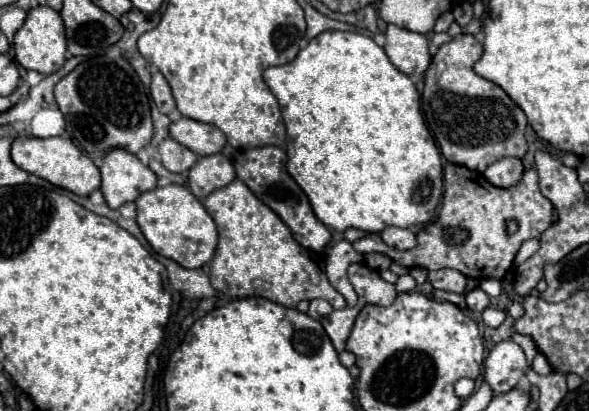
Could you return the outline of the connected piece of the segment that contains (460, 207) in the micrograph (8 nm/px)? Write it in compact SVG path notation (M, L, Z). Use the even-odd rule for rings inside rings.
M448 163L444 167L444 201L440 207L440 217L436 223L426 225L418 235L418 245L410 251L400 251L384 245L378 235L366 235L352 243L352 247L366 253L384 253L402 267L426 267L430 271L438 269L458 269L466 277L474 279L502 279L526 239L540 237L552 225L552 203L538 189L538 175L534 169L528 169L522 181L516 187L500 189L494 187L482 173L464 169L460 165ZM518 219L520 229L512 235L506 235L504 221Z

